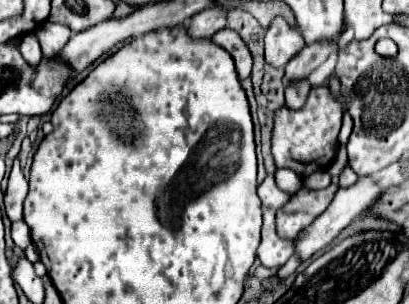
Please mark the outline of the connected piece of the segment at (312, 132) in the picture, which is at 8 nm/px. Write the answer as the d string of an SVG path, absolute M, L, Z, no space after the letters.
M319 86L311 88L309 100L305 108L299 112L291 112L289 108L279 108L273 118L273 134L271 134L271 154L277 168L289 168L299 174L301 180L311 176L313 172L325 172L335 160L337 154L337 136L343 120L343 106L333 100L333 92L329 88Z

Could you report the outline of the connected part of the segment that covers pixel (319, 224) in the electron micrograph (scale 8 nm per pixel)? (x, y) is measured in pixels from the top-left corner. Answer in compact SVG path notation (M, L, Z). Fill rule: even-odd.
M367 178L357 180L353 186L347 186L347 188L341 188L341 186L339 186L337 192L335 192L335 196L333 196L333 202L327 206L327 210L325 210L317 220L313 220L313 224L309 224L307 228L303 228L303 230L299 232L299 236L295 238L295 256L297 256L301 262L305 262L305 260L309 260L313 254L321 252L325 246L329 246L329 244L339 236L341 230L345 230L345 228L351 224L351 220L353 220L355 216L365 214L367 208L379 198L381 192L383 192L383 190L381 190L373 180L367 180Z

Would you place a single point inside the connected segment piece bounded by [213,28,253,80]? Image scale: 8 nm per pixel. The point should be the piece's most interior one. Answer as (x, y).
(229, 39)

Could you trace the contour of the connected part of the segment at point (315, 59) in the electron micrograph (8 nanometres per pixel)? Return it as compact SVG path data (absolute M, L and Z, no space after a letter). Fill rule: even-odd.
M307 44L289 64L285 66L285 82L295 78L307 78L331 52L337 52L339 44Z

